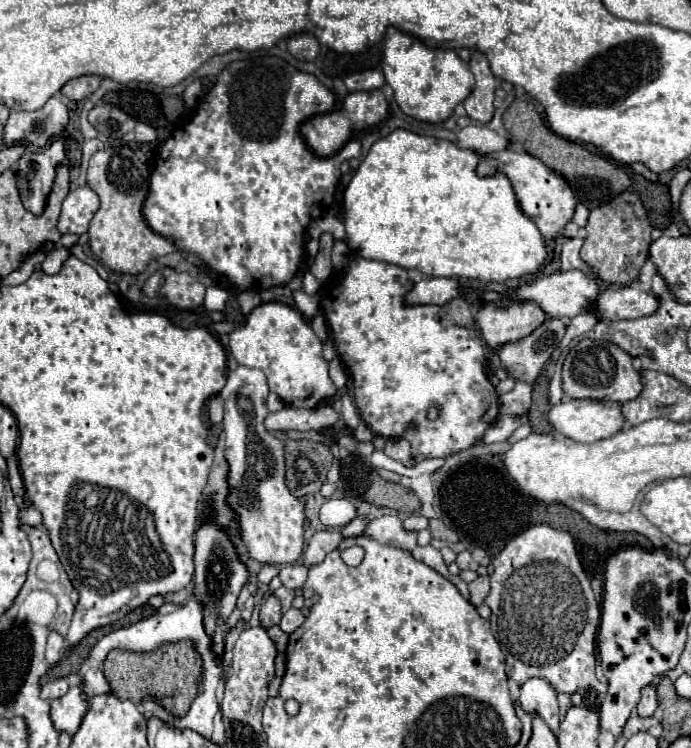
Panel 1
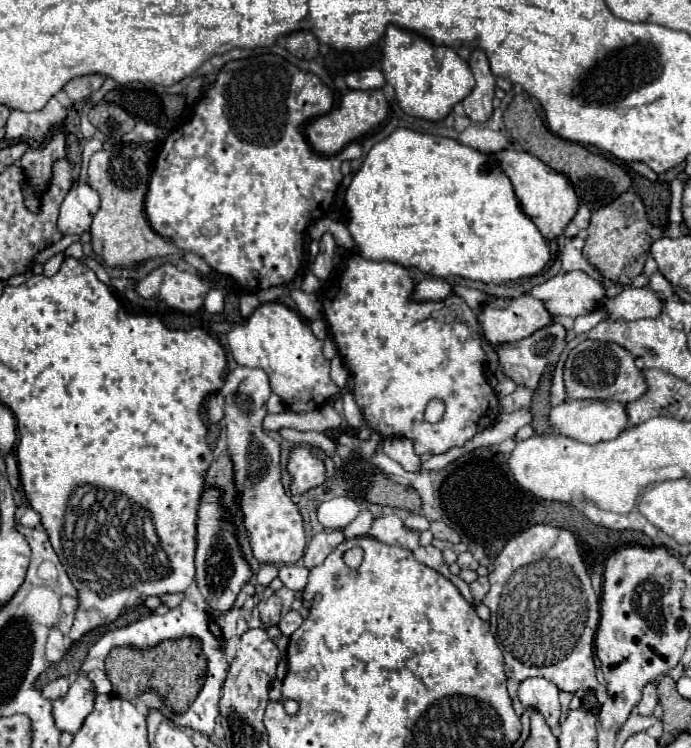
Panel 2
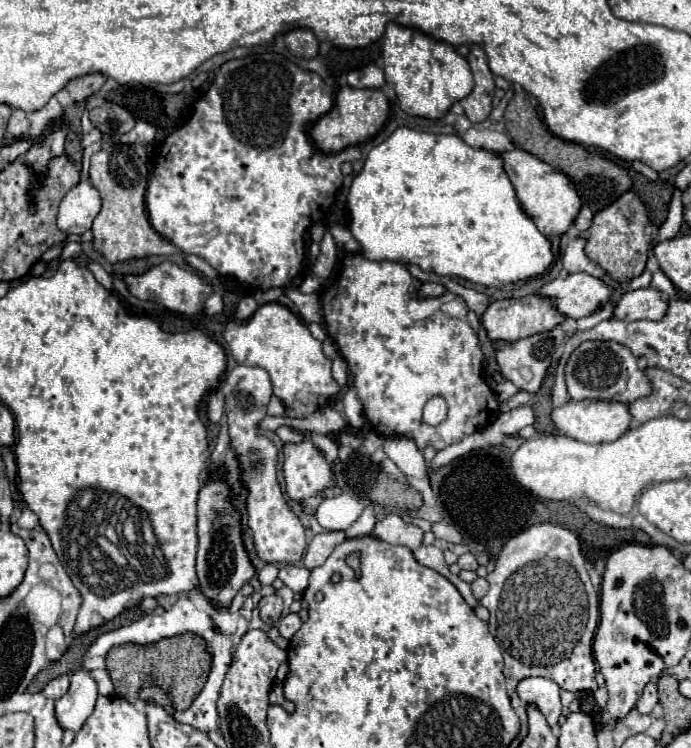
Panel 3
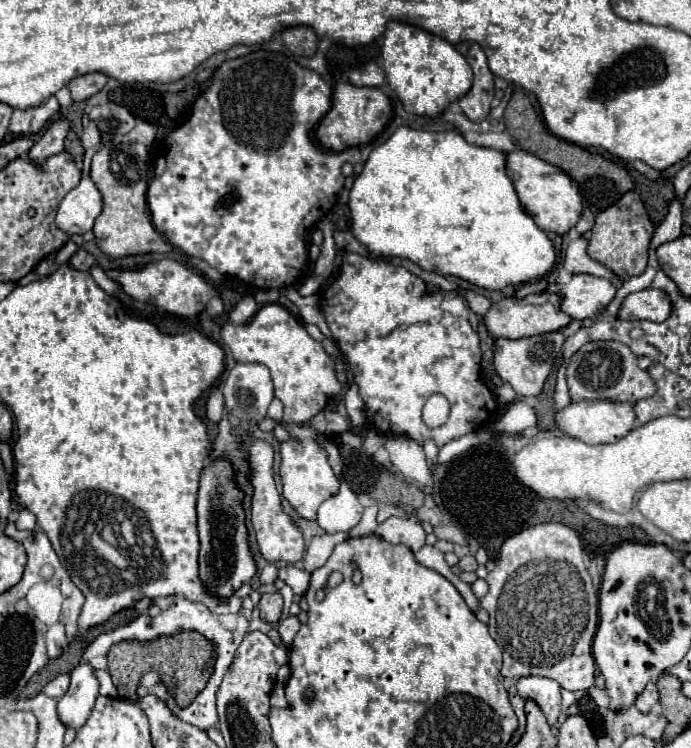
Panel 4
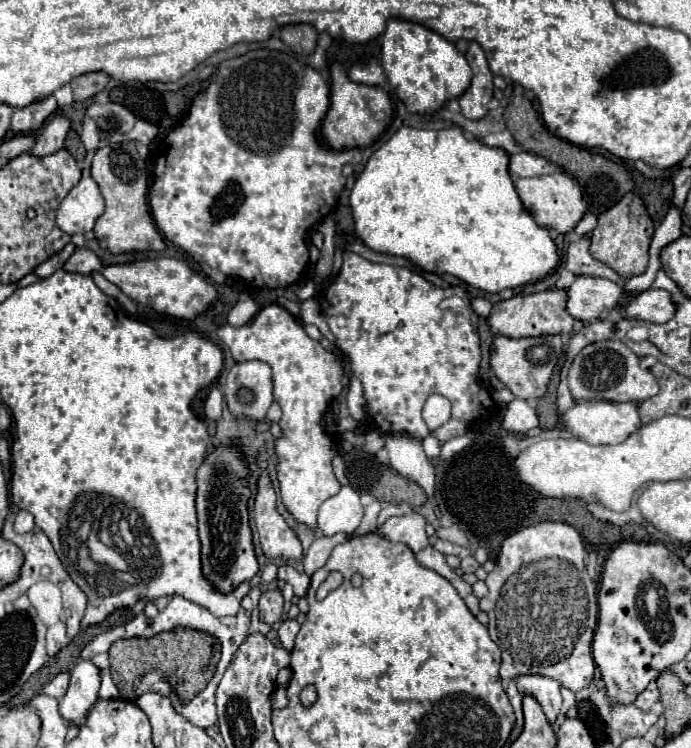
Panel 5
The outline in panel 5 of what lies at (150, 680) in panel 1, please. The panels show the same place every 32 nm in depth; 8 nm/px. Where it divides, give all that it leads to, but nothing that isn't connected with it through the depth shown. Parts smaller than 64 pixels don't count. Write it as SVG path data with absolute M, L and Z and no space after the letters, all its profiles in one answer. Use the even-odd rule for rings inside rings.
M176 628L172 632L162 632L154 638L128 638L118 640L110 648L110 672L112 680L120 690L124 700L134 700L134 682L150 670L162 670L168 684L178 694L180 702L190 702L200 690L206 688L210 678L216 672L216 664L220 660L218 642L204 632L190 630L190 628Z

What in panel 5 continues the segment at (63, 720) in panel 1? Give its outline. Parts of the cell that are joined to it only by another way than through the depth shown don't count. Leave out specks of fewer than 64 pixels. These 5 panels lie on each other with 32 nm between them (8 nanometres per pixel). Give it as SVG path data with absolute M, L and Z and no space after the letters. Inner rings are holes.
M80 660L70 670L70 688L60 700L60 714L74 726L82 726L100 690L100 670L90 660Z

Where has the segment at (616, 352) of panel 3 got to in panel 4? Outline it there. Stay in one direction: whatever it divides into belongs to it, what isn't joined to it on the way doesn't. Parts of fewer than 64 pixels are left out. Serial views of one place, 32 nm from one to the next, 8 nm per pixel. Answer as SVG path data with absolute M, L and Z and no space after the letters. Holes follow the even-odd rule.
M586 342L572 358L566 368L566 380L568 380L568 390L572 392L572 400L612 400L612 402L636 402L642 398L650 398L656 394L654 380L646 370L638 368L638 358L632 354L632 350L622 344L622 342Z

